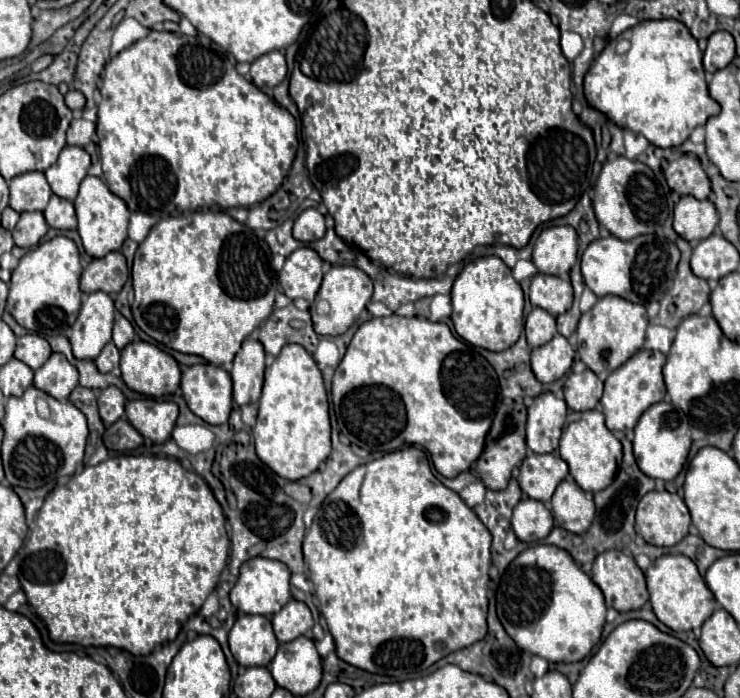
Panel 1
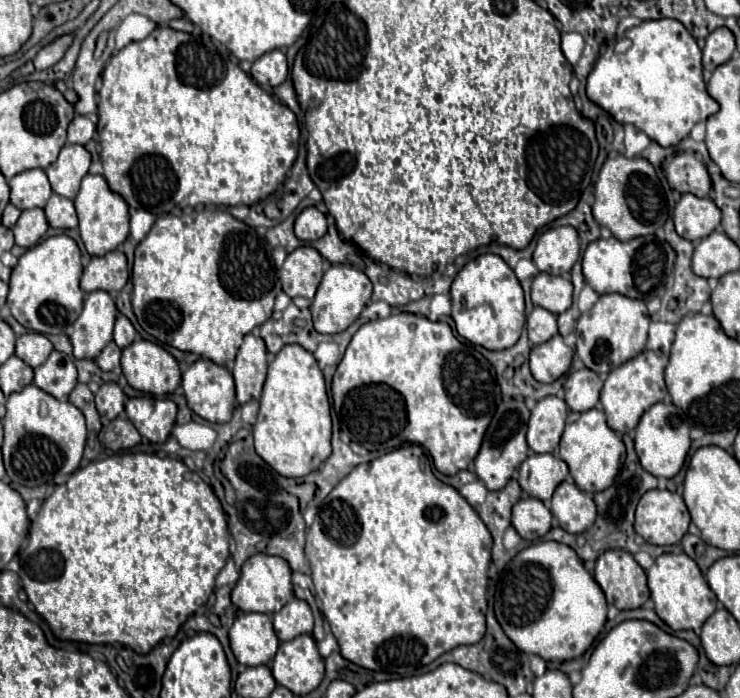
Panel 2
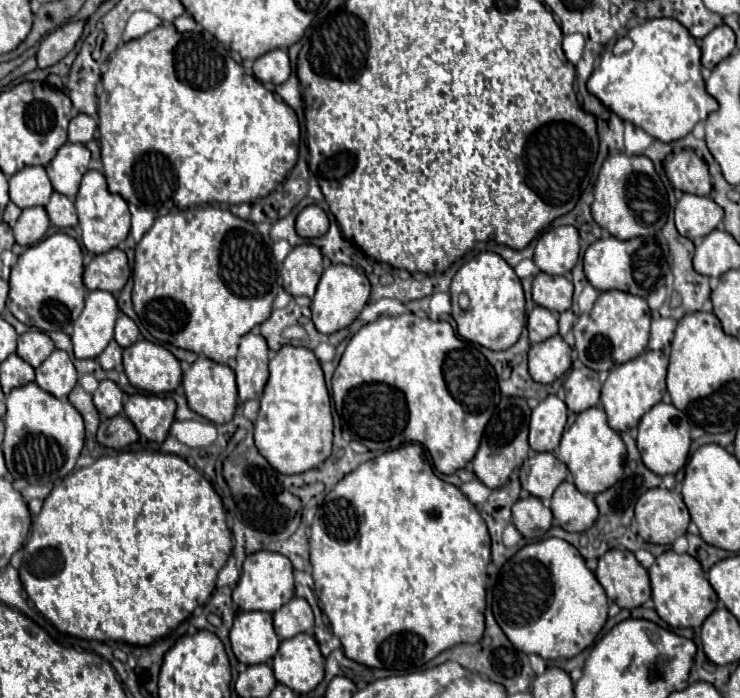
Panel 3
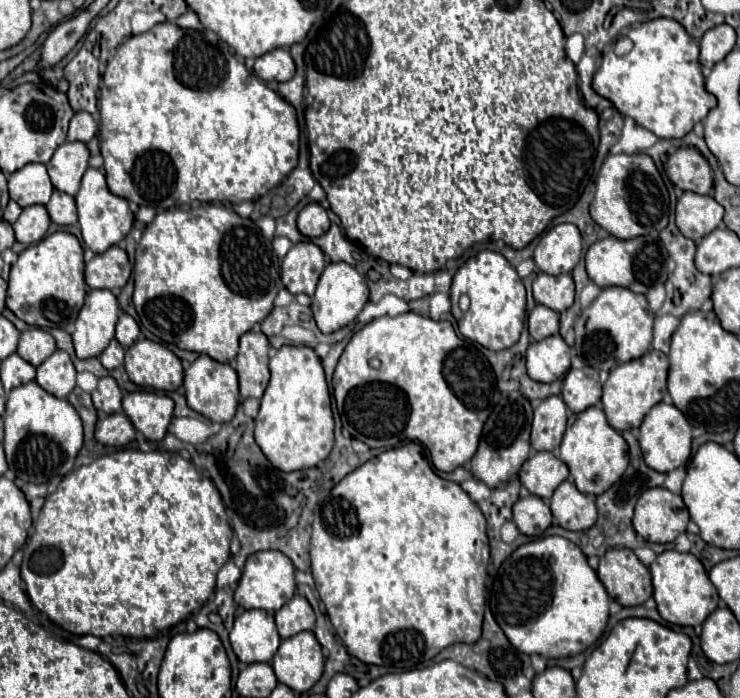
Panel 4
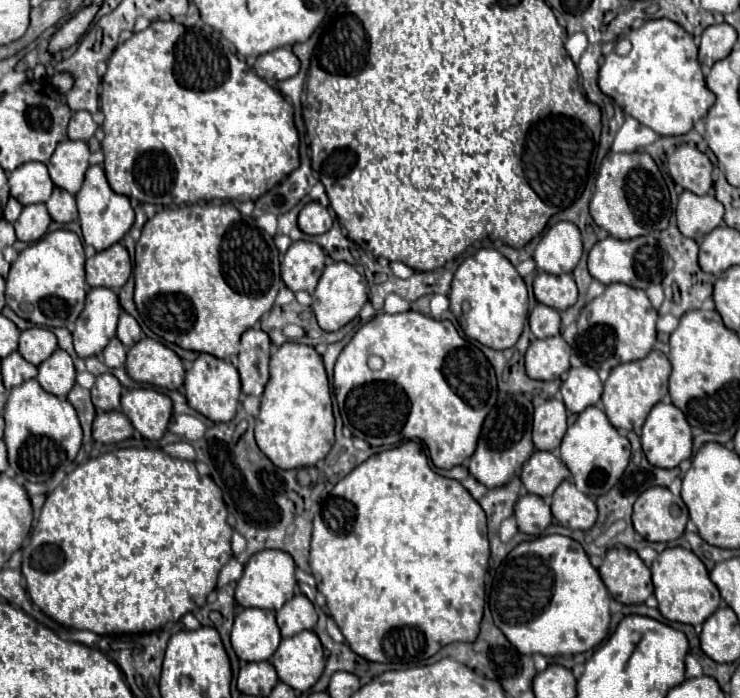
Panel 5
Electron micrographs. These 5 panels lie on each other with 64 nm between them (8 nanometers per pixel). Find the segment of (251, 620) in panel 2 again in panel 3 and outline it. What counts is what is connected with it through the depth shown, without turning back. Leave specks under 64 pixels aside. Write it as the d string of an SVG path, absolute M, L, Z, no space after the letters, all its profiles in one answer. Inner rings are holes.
M242 612L234 618L230 642L236 658L244 664L270 662L278 652L280 640L274 632L270 612Z

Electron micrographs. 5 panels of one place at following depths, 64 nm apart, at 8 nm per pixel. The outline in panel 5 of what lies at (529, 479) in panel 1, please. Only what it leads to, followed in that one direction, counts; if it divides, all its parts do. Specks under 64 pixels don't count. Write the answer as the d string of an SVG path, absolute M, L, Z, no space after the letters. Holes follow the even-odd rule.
M538 450L526 460L520 476L526 490L542 498L552 496L558 484L566 478L570 478L570 470L566 468L566 464L562 464L562 460L556 458L552 452Z

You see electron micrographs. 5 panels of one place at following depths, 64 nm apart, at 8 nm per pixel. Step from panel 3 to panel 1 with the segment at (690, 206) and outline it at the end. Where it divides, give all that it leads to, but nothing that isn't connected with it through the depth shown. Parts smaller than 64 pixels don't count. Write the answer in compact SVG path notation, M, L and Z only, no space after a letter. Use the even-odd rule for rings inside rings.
M682 196L674 208L674 230L680 238L704 240L718 224L718 212L710 200L696 200L694 196Z

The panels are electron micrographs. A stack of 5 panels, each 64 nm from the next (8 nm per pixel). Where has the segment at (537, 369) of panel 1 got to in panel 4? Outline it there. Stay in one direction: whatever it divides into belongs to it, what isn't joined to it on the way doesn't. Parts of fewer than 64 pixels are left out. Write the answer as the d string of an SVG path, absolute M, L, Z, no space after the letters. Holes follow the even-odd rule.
M560 334L532 342L526 352L528 376L536 382L554 382L570 370L570 346Z

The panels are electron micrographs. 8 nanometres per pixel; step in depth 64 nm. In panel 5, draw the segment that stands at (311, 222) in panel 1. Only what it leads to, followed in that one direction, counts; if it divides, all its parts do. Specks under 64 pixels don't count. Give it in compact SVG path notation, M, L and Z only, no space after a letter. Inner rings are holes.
M308 202L298 216L298 226L304 234L318 236L332 228L332 216L328 208L324 208L320 202Z

